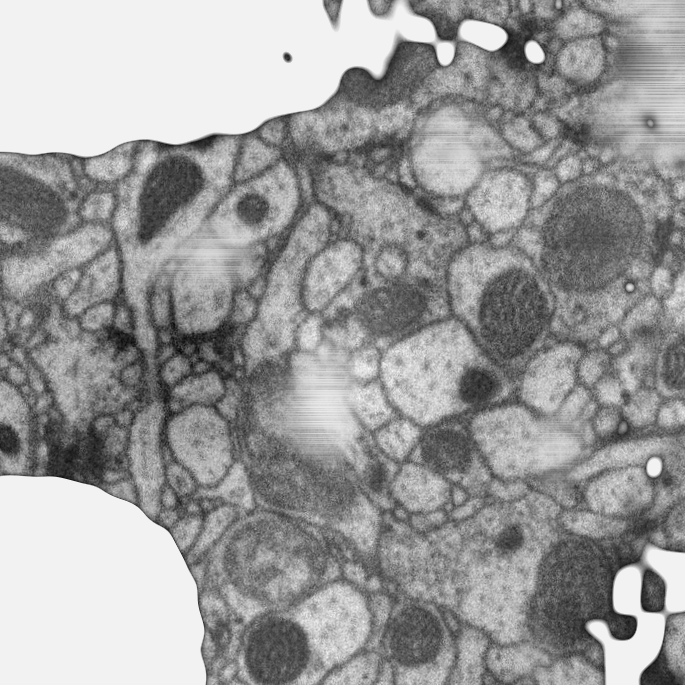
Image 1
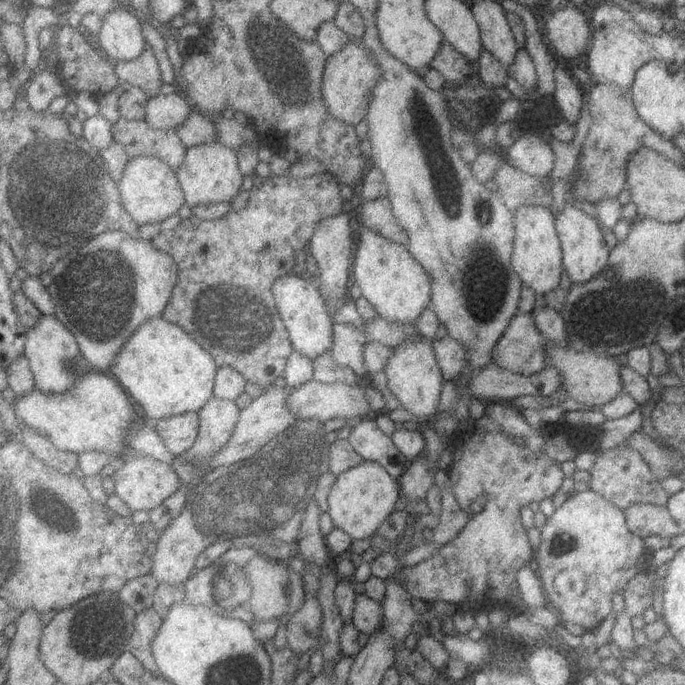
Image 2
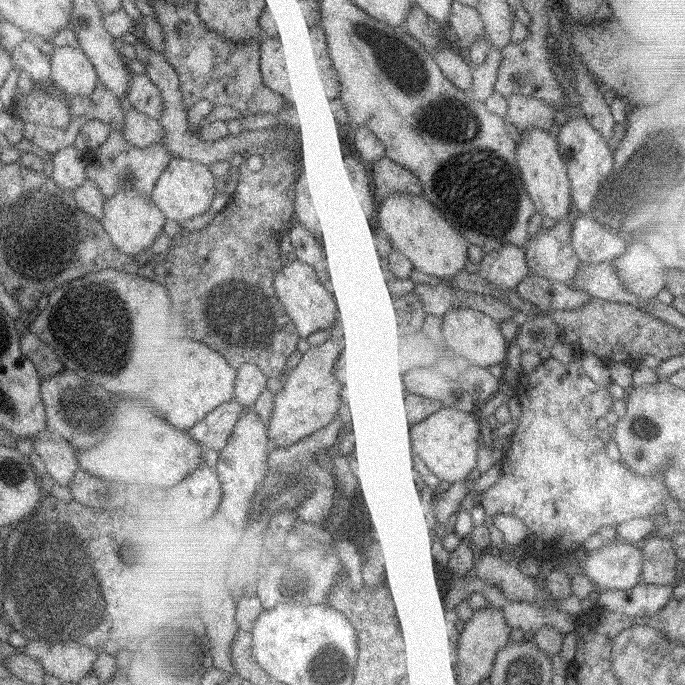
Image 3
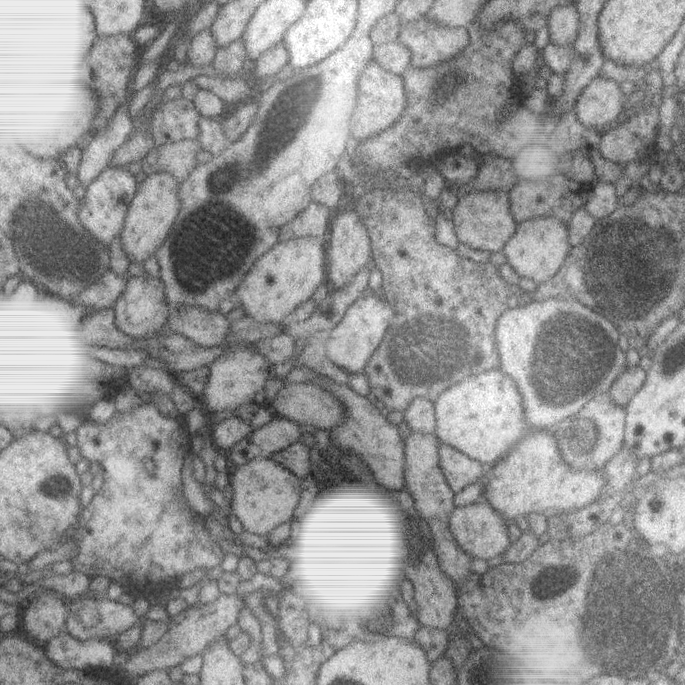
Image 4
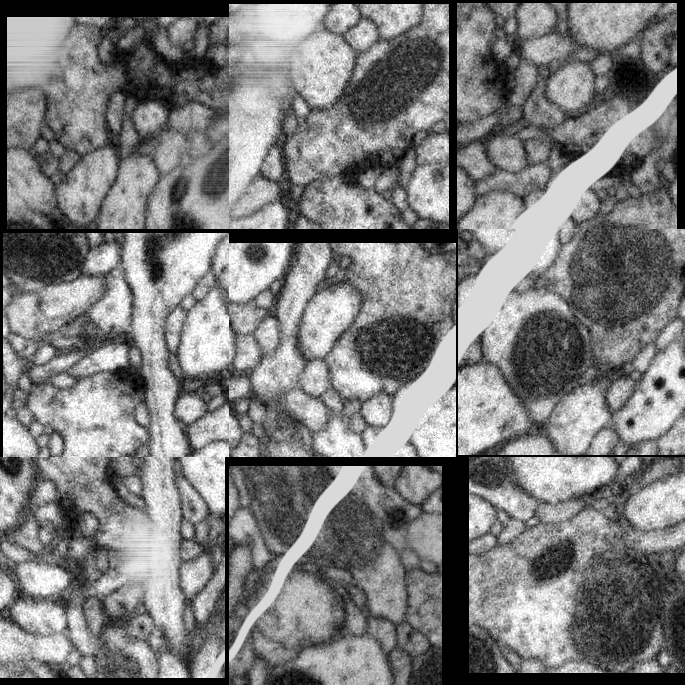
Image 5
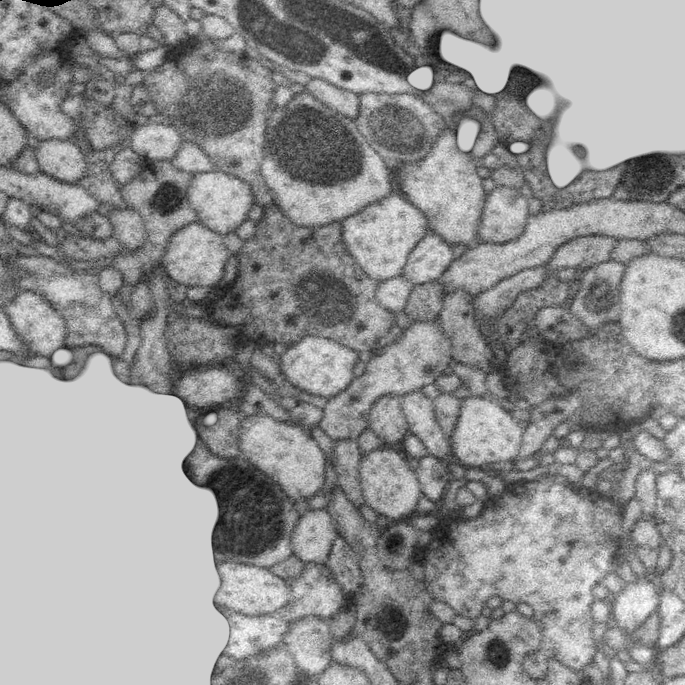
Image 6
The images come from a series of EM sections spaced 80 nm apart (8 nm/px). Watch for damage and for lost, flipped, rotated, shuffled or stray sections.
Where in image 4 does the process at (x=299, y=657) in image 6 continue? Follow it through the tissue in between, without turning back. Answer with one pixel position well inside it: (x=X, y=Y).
(x=99, y=296)

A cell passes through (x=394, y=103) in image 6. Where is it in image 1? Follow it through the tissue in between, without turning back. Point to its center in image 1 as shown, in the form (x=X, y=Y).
(x=549, y=378)

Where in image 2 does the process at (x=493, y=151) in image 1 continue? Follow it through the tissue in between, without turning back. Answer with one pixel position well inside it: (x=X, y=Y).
(x=198, y=128)

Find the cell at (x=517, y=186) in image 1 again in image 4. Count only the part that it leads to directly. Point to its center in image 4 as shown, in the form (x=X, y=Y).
(x=540, y=246)

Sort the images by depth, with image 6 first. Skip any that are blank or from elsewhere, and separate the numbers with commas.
6, 3, 4, 2, 5, 1

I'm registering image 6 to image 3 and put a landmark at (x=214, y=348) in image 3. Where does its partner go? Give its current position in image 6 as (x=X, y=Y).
(x=352, y=262)

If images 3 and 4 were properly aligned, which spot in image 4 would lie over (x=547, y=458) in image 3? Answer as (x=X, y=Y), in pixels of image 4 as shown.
(x=156, y=510)

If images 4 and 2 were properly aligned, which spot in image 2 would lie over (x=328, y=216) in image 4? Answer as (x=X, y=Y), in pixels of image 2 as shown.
(x=364, y=214)

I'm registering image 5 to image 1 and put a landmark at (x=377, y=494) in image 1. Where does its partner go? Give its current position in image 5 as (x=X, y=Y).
(x=399, y=541)

